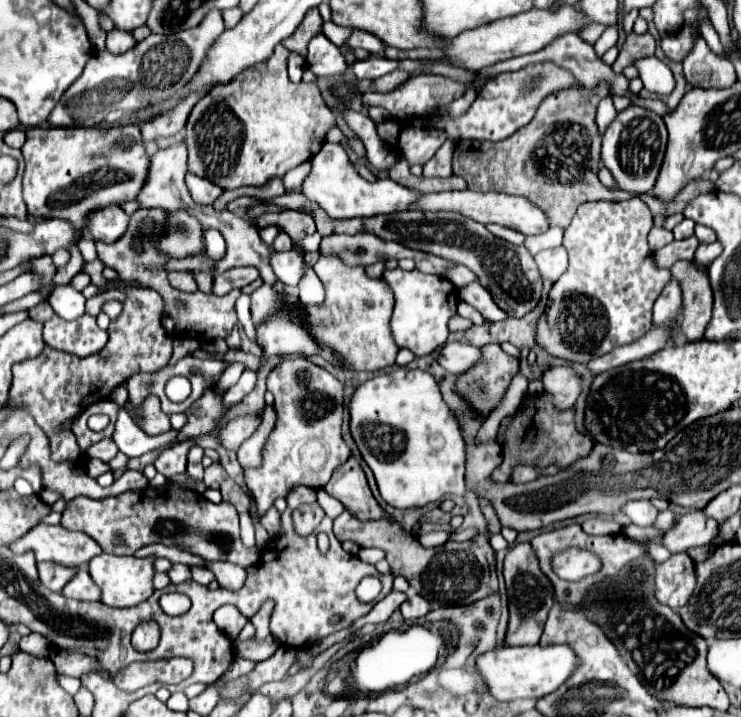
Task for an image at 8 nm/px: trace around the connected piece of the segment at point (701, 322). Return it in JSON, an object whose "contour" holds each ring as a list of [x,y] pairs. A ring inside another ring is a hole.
{"contour":[[[677,261],[671,267],[683,289],[683,321],[681,329],[687,341],[703,339],[703,333],[711,321],[713,291],[709,277],[693,267],[691,261]]]}

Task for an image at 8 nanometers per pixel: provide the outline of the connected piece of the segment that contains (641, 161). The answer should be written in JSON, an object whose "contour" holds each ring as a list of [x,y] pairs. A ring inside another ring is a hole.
{"contour":[[[631,105],[625,111],[621,111],[615,117],[615,121],[607,127],[603,135],[601,161],[611,171],[617,189],[629,191],[633,195],[645,195],[651,193],[657,181],[665,155],[665,145],[667,145],[667,129],[663,117],[645,107]]]}

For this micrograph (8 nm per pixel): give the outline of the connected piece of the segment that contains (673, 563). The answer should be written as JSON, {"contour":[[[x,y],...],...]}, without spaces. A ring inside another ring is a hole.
{"contour":[[[673,553],[665,563],[655,565],[655,597],[661,605],[683,607],[697,585],[695,563],[683,553]]]}

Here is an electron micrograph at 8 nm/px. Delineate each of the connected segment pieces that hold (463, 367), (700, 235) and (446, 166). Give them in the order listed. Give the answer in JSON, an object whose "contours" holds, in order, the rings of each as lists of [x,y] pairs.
{"contours":[[[[455,341],[455,343],[445,343],[443,345],[439,363],[447,371],[451,371],[455,375],[461,375],[461,373],[465,373],[465,371],[481,365],[483,357],[481,357],[481,349],[479,347]]],[[[697,225],[697,227],[695,227],[695,237],[699,239],[699,243],[713,243],[713,241],[717,241],[715,231],[711,231],[711,229],[705,227],[705,225]]],[[[447,139],[441,149],[423,165],[423,175],[425,177],[449,177],[453,175],[451,171],[451,155],[453,155],[455,143]]]]}

